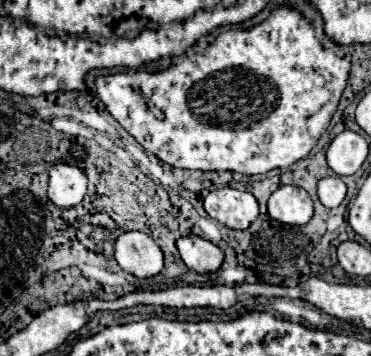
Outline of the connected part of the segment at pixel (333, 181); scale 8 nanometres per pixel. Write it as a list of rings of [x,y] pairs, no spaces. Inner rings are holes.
[[[322,178],[318,182],[318,198],[326,208],[338,208],[346,198],[346,184],[342,178]]]

